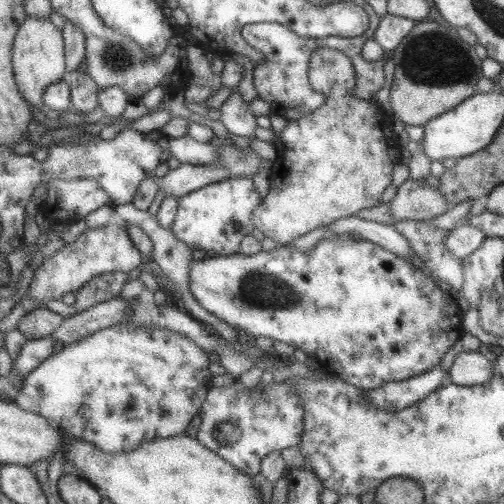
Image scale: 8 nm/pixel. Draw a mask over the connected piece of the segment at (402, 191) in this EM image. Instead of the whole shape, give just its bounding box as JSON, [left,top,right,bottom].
[387,179,450,223]

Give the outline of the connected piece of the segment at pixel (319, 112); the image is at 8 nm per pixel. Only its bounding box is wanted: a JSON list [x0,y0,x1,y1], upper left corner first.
[252,48,402,246]

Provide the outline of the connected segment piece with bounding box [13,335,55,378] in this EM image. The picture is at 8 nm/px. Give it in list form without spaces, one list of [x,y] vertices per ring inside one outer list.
[[[48,335],[39,339],[29,339],[24,343],[20,355],[13,362],[16,374],[24,378],[38,368],[42,361],[52,354],[54,341],[53,336]]]

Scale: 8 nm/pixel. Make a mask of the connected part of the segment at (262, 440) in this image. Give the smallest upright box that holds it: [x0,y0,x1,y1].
[197,373,304,477]

